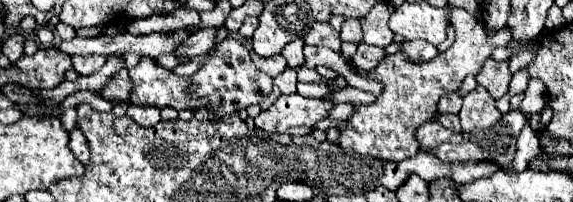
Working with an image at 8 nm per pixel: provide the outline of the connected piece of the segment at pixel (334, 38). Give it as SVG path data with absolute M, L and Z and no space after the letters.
M322 22L312 24L304 42L310 46L326 46L326 48L332 48L334 52L340 52L340 44L342 44L340 34L330 24L322 24Z

